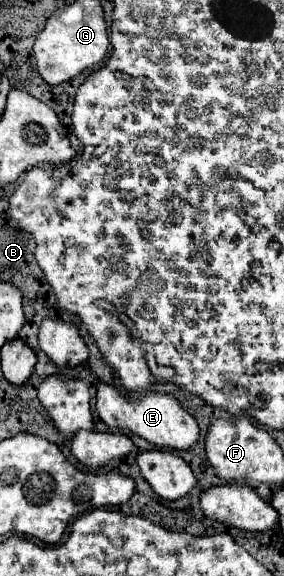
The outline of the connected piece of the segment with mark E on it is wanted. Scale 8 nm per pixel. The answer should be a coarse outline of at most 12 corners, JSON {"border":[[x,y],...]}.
{"border":[[100,382],[98,418],[158,448],[186,450],[196,420],[172,394],[126,398]]}

